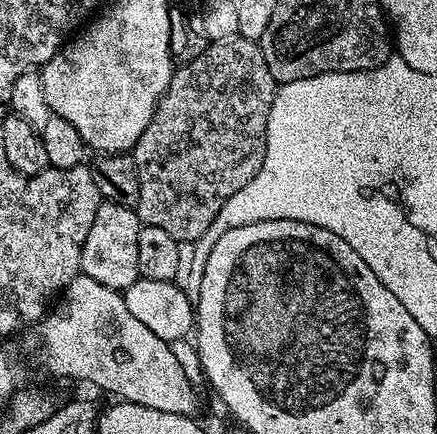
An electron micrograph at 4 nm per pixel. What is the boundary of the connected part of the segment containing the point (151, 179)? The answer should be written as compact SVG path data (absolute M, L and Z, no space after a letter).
M238 35L227 37L223 41L211 41L207 49L201 51L201 55L197 55L197 59L182 62L172 72L171 82L168 83L167 90L153 111L153 119L149 119L149 127L145 127L145 131L141 131L141 139L137 139L133 150L137 167L137 183L139 184L137 212L143 225L162 227L168 235L173 235L173 239L178 241L194 242L218 222L221 207L225 207L229 198L237 195L237 191L241 191L241 187L245 187L245 183L249 183L249 179L253 179L257 175L257 171L261 171L261 163L265 159L267 150L267 120L276 88L277 82L273 79L273 75L269 75L269 67L265 64L265 55L261 55L258 40L250 41L249 38Z

